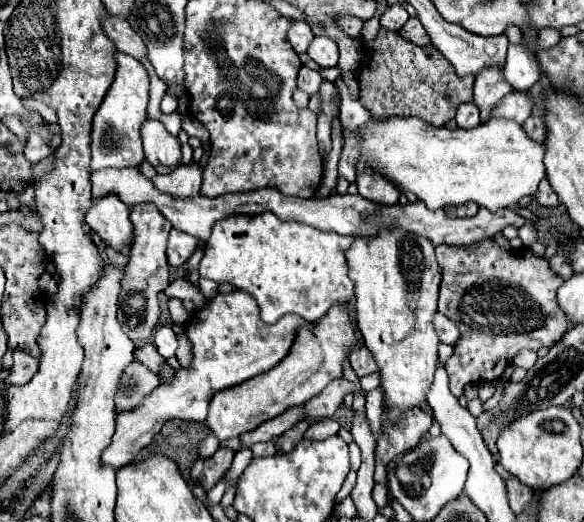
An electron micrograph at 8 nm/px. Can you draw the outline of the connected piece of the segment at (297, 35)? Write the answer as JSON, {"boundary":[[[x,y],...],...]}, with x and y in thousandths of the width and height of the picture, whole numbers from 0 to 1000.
{"boundary":[[[509,36],[509,40],[502,40],[502,48],[491,59],[491,75],[502,86],[502,94],[515,105],[515,102],[526,98],[529,82],[536,79],[536,63],[533,63],[533,56],[529,56],[529,48],[522,40]]]}

